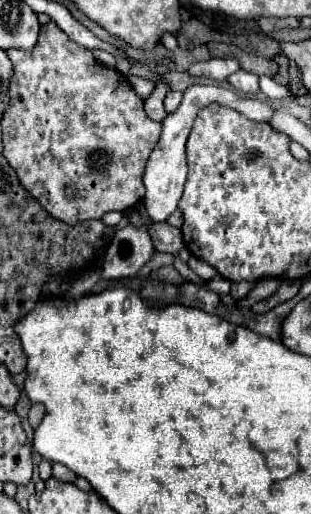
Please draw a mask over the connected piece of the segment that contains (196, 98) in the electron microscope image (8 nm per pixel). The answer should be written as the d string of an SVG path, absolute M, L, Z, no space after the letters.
M191 85L185 93L183 93L183 101L179 105L179 109L171 115L167 115L163 119L163 133L161 133L161 139L159 143L155 145L151 157L149 157L149 163L147 163L147 169L145 169L145 187L147 187L147 193L145 193L145 207L147 207L147 213L153 221L167 221L167 217L177 209L179 205L179 199L181 199L181 193L183 193L183 185L185 185L185 179L187 179L187 155L185 155L185 143L187 143L187 135L193 127L193 121L195 121L195 115L199 113L199 109L207 107L207 103L223 103L223 105L231 105L231 107L237 107L245 117L253 119L253 121L271 121L273 117L273 107L265 101L259 101L259 99L253 99L253 97L245 97L245 95L239 95L231 89L223 89L223 87L215 87L215 85Z

